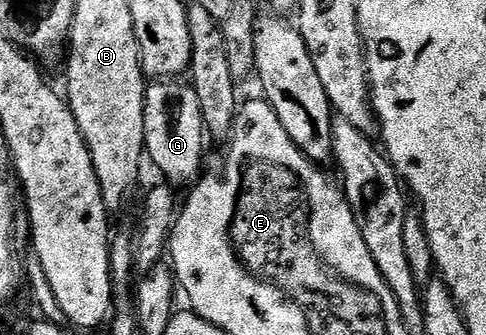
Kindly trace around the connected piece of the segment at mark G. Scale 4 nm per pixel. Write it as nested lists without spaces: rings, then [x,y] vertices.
[[[156,81],[144,92],[144,149],[147,158],[176,189],[195,184],[204,163],[204,118],[194,89],[184,81]]]

